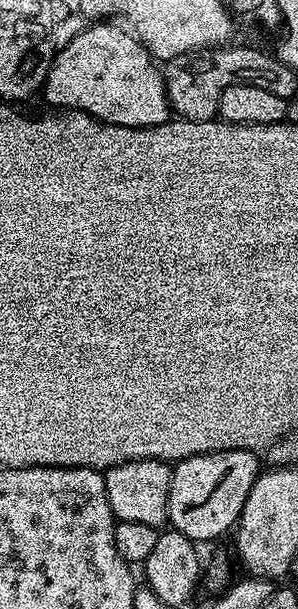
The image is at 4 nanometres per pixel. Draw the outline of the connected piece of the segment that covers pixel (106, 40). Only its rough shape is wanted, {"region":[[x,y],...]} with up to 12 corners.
{"region":[[98,22],[57,49],[44,93],[104,124],[171,119],[137,36]]}

